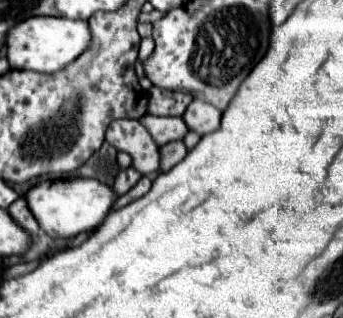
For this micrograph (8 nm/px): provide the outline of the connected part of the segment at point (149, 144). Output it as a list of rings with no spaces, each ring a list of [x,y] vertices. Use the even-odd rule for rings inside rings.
[[[117,120],[107,128],[105,140],[133,158],[133,168],[143,176],[153,174],[161,166],[159,146],[139,120]]]

